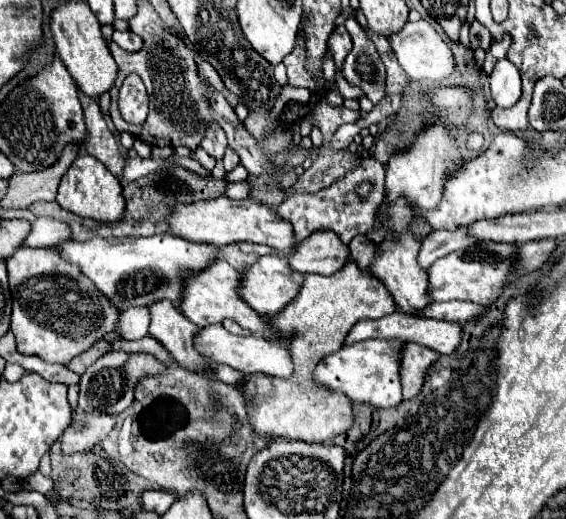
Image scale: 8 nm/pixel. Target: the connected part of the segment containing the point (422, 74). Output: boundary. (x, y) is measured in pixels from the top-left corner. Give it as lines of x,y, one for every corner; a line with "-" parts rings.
421,19
417,23
409,21
397,35
393,35
389,39
389,43
391,43
391,47
399,59
399,65
405,69
405,73
413,81
441,81
445,77
449,77
453,67
455,67
451,47
443,41
443,37
425,19

